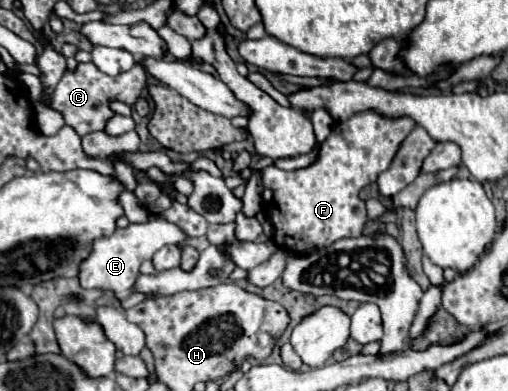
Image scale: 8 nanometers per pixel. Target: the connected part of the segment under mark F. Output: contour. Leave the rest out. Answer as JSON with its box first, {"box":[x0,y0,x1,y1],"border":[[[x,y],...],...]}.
{"box":[261,110,415,255],"border":[[[373,110],[364,111],[347,119],[345,123],[337,123],[331,129],[331,135],[319,147],[319,157],[313,165],[305,169],[297,169],[297,171],[281,171],[275,165],[265,167],[261,171],[261,179],[263,179],[263,189],[261,189],[263,207],[261,209],[273,227],[275,245],[281,251],[311,255],[343,237],[359,237],[367,223],[365,201],[359,197],[359,191],[367,187],[369,183],[377,181],[379,173],[383,173],[391,165],[391,159],[397,153],[401,141],[413,131],[413,127],[415,127],[415,121],[411,117],[389,119]]]}

